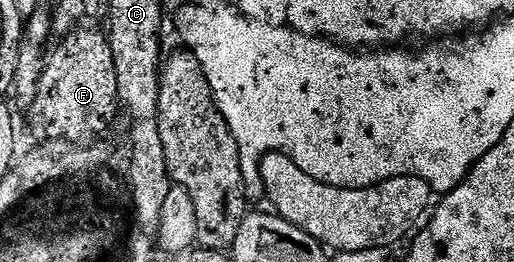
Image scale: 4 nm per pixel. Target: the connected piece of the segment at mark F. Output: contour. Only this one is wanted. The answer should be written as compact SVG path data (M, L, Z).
M77 26L59 40L56 48L51 48L44 64L44 72L36 90L36 96L26 115L36 131L45 131L48 137L80 137L87 123L108 119L118 111L118 73L115 72L114 53L111 51L109 36L96 27Z

